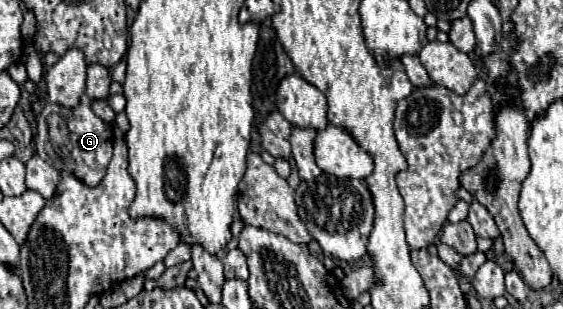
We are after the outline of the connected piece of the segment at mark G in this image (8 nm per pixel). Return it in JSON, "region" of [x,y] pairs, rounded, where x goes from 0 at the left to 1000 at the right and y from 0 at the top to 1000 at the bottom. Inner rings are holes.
{"region":[[[147,324],[133,350],[112,350],[105,337],[83,330],[83,343],[66,375],[66,440],[62,440],[66,498],[76,518],[83,518],[91,537],[98,537],[105,557],[130,563],[158,608],[169,608],[190,557],[190,531],[201,498],[201,453],[197,447],[201,447],[197,414],[176,375],[169,375],[158,324],[155,330]],[[108,498],[115,498],[123,511],[115,531],[101,524],[101,511]]]}

